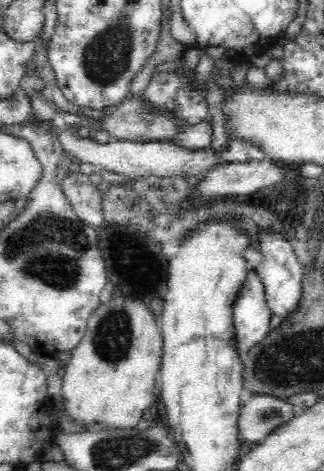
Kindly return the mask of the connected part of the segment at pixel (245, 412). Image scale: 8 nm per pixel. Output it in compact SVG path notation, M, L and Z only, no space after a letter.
M254 395L245 405L240 406L238 431L245 447L258 444L272 434L279 426L293 417L293 406L276 396Z

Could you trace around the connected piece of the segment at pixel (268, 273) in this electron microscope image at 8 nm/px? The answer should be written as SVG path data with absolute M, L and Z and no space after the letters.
M262 232L258 251L262 252L262 261L254 270L259 272L262 284L265 287L266 305L270 308L272 315L281 316L284 320L298 308L306 270L298 261L293 245L280 234Z

